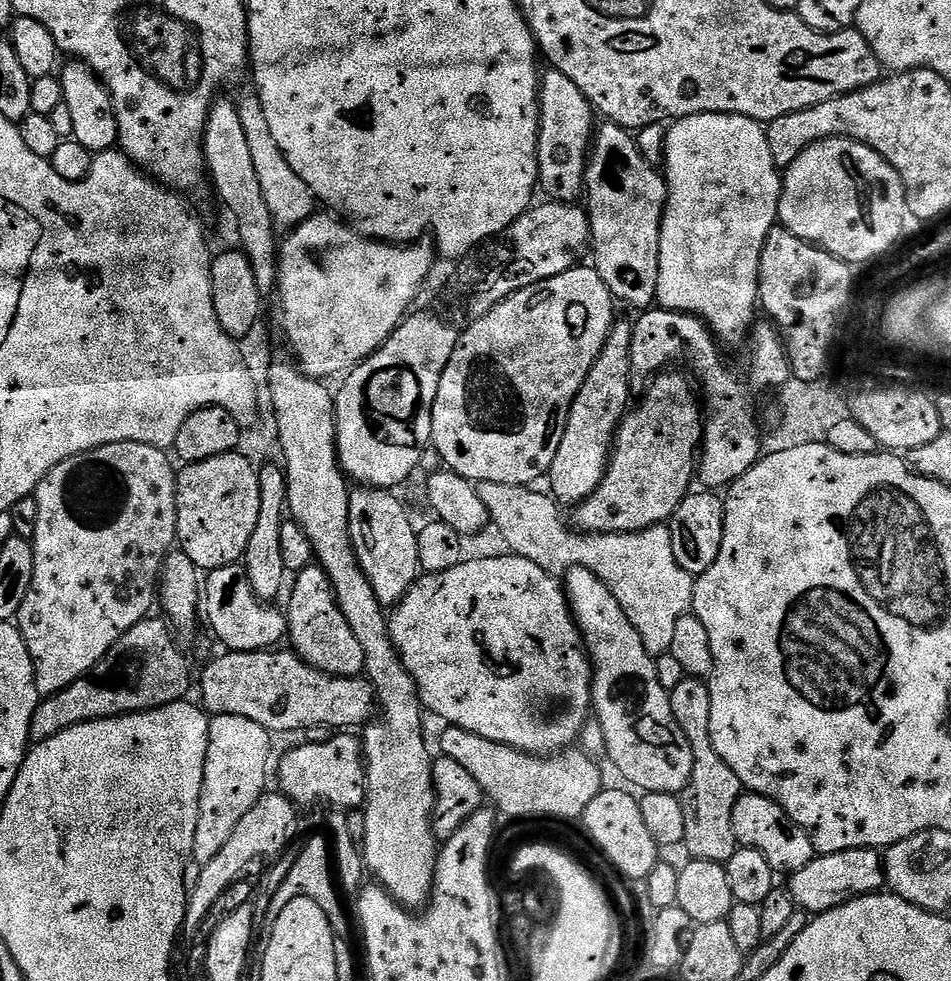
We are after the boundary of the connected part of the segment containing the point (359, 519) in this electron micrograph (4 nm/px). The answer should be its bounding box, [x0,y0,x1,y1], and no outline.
[350,486,422,606]

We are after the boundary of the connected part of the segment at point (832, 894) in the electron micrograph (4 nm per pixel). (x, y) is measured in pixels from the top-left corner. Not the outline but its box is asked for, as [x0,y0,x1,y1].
[786,848,886,914]

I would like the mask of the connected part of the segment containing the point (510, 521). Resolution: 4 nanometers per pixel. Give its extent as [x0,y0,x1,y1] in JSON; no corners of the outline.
[476,481,695,657]

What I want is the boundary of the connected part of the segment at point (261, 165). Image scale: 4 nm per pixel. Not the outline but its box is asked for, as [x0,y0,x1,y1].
[238,94,317,229]

